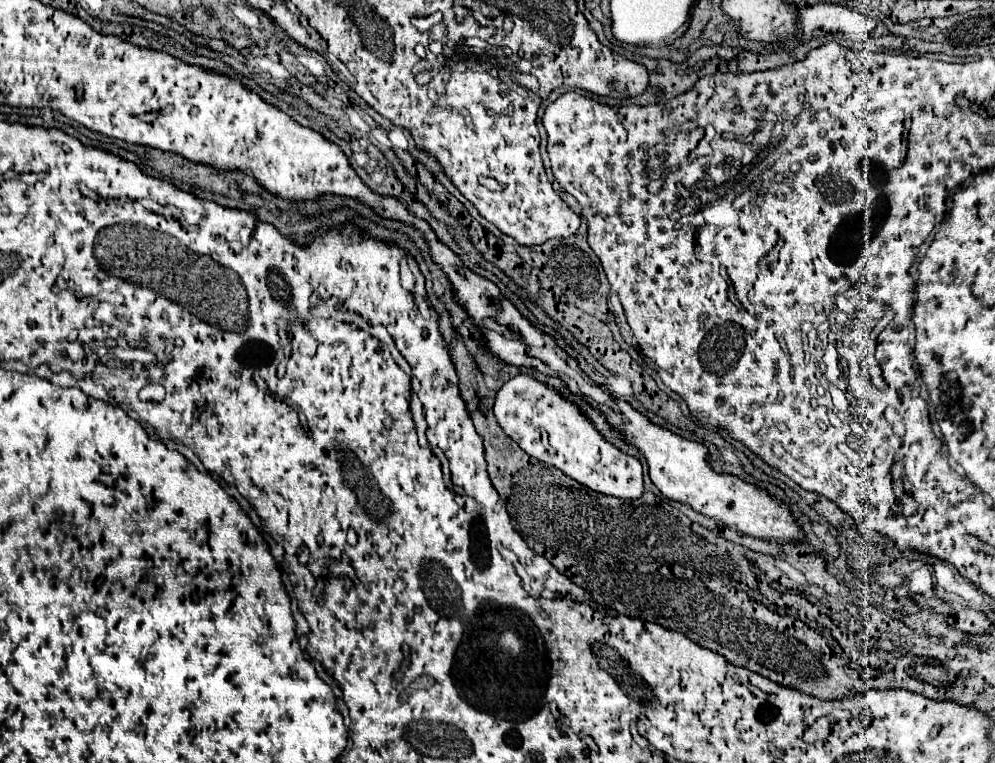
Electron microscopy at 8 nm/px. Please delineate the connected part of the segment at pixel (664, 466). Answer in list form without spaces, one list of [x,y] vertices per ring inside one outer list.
[[[594,400],[588,403],[604,414],[606,422],[622,436],[624,442],[628,442],[630,446],[634,446],[638,452],[644,454],[652,482],[670,500],[684,502],[692,506],[696,512],[736,528],[740,534],[750,534],[750,536],[758,536],[762,540],[774,540],[774,542],[796,542],[802,538],[800,526],[790,516],[790,510],[784,504],[768,496],[768,492],[752,484],[746,484],[736,476],[714,472],[706,460],[708,450],[704,444],[690,442],[686,438],[672,434],[666,428],[652,424],[648,418],[644,418],[624,400],[620,402],[614,400],[610,406],[598,404]]]

